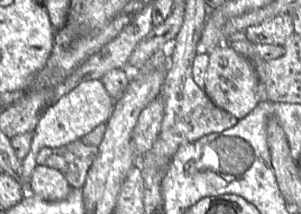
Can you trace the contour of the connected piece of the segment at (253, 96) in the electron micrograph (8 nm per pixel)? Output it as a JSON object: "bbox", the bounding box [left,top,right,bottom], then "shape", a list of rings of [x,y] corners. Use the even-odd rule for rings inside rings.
{"bbox":[204,45,260,120],"shape":[[[219,45],[207,52],[209,56],[205,74],[204,92],[217,107],[238,120],[244,118],[260,102],[259,78],[249,60],[228,45]]]}

